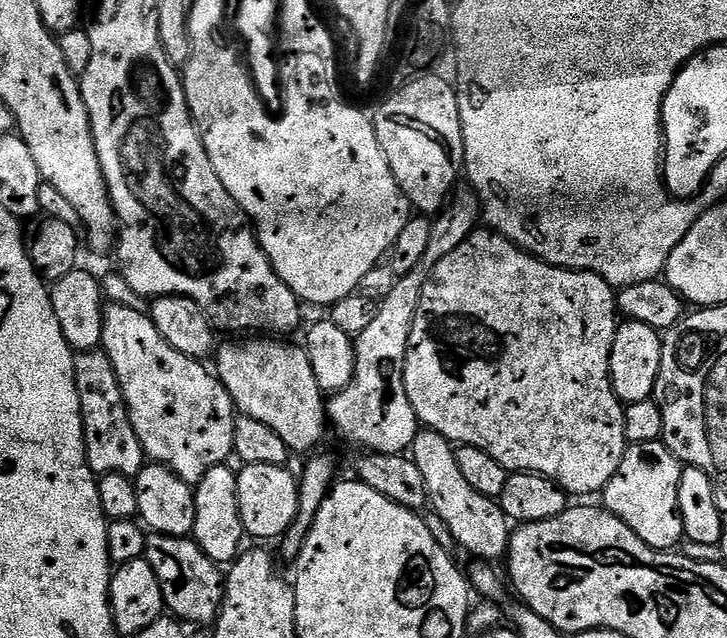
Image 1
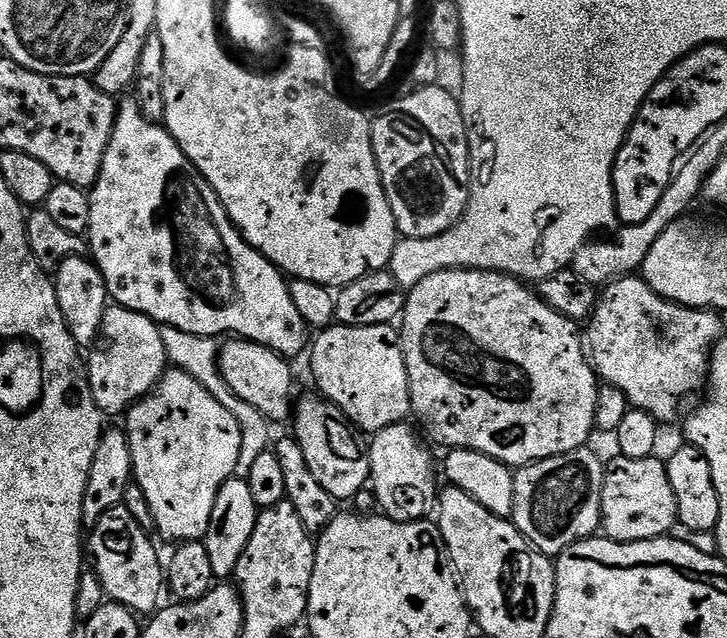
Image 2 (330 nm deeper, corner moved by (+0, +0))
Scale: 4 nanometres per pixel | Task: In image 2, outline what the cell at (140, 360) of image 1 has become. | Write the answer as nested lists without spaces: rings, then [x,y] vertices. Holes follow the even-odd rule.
[[[169,367],[162,379],[157,382],[156,387],[128,409],[126,419],[128,419],[126,431],[132,451],[134,480],[139,484],[142,494],[146,494],[146,502],[154,514],[156,532],[164,535],[166,539],[172,540],[171,542],[203,541],[206,530],[210,526],[210,514],[214,514],[214,498],[218,498],[218,490],[222,490],[225,482],[236,476],[238,454],[242,454],[242,430],[238,426],[238,418],[234,418],[234,414],[230,414],[230,410],[226,410],[226,406],[222,406],[222,402],[218,402],[218,398],[214,398],[214,394],[210,394],[206,390],[206,386],[202,386],[202,382],[198,382],[198,378],[194,378],[188,372],[183,372],[181,368]]]

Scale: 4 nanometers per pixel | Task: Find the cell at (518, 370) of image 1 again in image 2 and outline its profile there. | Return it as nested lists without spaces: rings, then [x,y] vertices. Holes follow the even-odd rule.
[[[477,268],[442,270],[438,274],[430,274],[430,278],[422,278],[418,286],[410,289],[404,302],[402,319],[398,324],[400,349],[404,351],[408,371],[408,393],[412,399],[412,412],[420,419],[421,426],[438,443],[445,444],[445,449],[465,448],[481,452],[516,470],[526,464],[570,454],[570,450],[585,447],[596,428],[596,403],[600,393],[596,370],[590,363],[581,329],[580,332],[576,329],[579,328],[577,321],[567,320],[565,316],[558,314],[540,295],[528,288],[531,287],[525,281],[504,272],[483,272]]]

